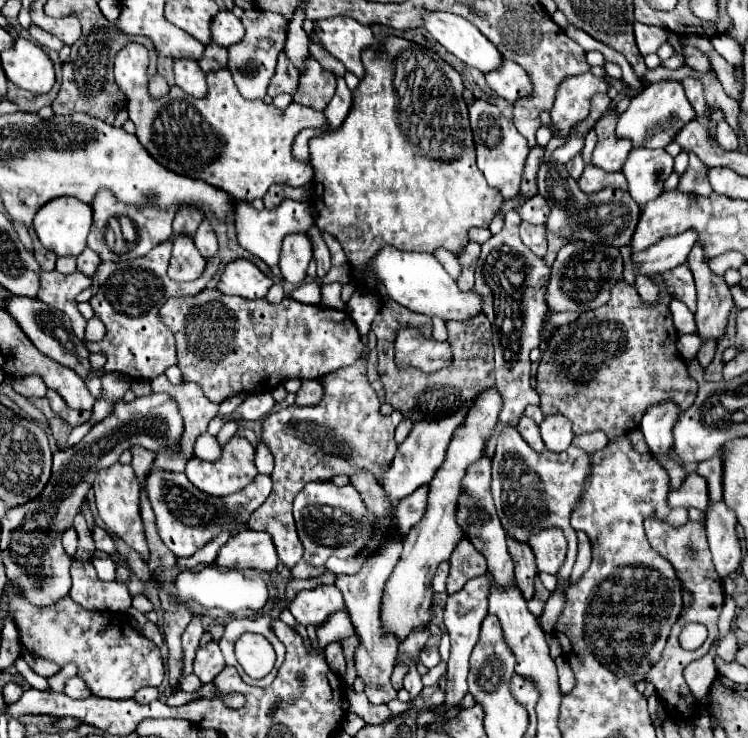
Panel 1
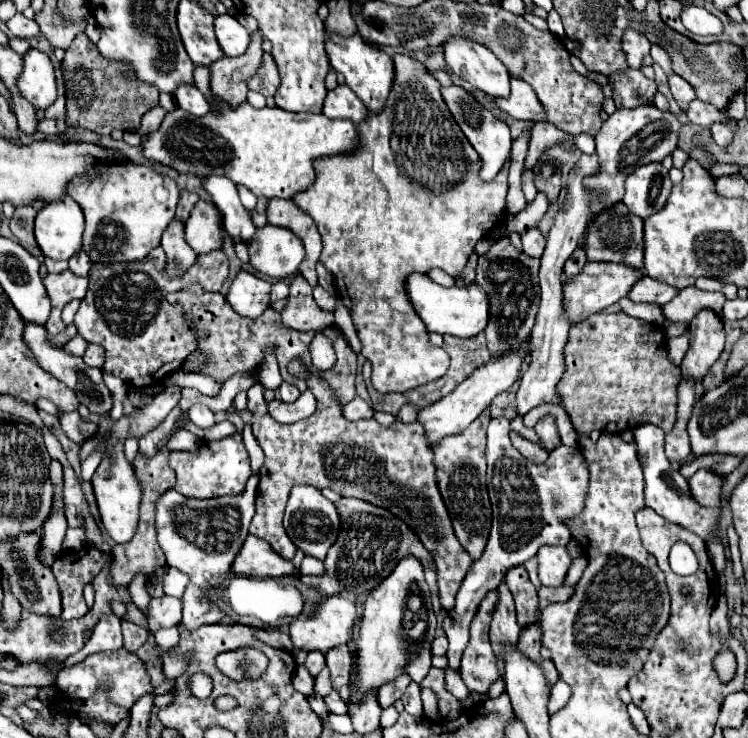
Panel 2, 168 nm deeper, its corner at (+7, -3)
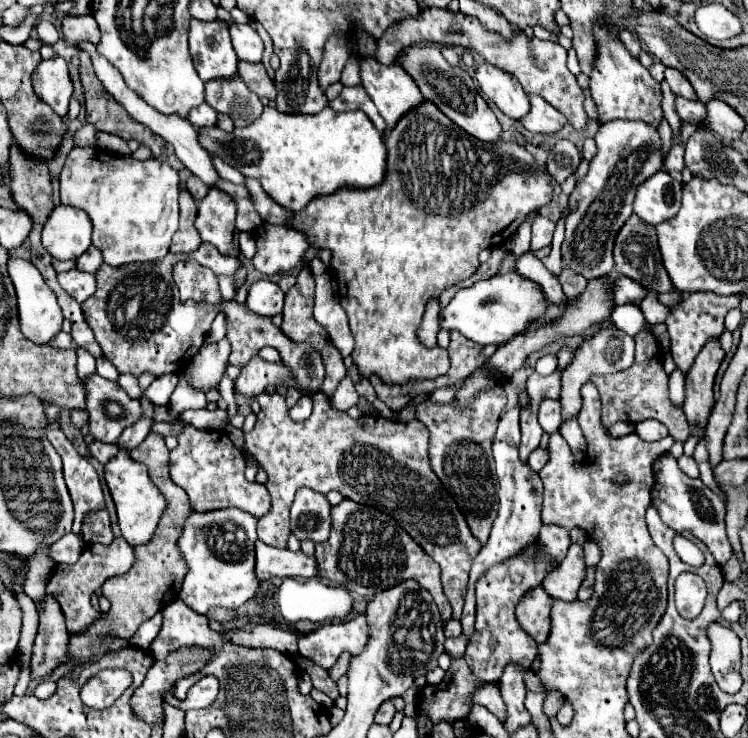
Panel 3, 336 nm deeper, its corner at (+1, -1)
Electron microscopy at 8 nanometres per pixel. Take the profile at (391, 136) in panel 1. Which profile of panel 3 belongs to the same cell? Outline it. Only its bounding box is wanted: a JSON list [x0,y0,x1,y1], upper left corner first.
[294,100,552,384]

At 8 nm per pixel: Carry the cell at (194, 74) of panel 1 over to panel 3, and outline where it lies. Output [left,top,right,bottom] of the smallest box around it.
[188,102,216,128]

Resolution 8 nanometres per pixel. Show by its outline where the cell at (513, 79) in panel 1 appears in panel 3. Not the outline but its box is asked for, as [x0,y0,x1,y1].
[520,94,566,134]

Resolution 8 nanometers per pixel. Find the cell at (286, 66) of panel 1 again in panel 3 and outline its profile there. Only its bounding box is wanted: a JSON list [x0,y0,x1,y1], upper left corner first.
[238,62,276,100]

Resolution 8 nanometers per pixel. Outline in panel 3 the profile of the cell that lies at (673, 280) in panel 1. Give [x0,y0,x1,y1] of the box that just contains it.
[614,276,650,304]

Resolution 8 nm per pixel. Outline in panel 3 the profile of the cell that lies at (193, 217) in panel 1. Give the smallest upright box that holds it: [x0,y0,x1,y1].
[186,176,210,202]

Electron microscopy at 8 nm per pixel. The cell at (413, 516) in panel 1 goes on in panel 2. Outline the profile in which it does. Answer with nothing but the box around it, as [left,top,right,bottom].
[300,498,442,612]

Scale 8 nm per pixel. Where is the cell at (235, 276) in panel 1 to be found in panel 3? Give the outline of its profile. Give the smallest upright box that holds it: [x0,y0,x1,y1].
[246,280,284,316]

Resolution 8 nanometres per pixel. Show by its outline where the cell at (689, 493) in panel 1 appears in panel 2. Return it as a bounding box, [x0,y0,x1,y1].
[690,470,726,506]

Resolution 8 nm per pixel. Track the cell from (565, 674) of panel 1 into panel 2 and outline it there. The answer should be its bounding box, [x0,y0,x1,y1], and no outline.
[548,680,570,714]

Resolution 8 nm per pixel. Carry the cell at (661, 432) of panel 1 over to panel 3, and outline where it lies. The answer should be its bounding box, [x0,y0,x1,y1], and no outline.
[652,452,732,566]

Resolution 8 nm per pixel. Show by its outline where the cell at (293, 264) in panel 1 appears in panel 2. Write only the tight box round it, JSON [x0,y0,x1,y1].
[246,224,304,280]

